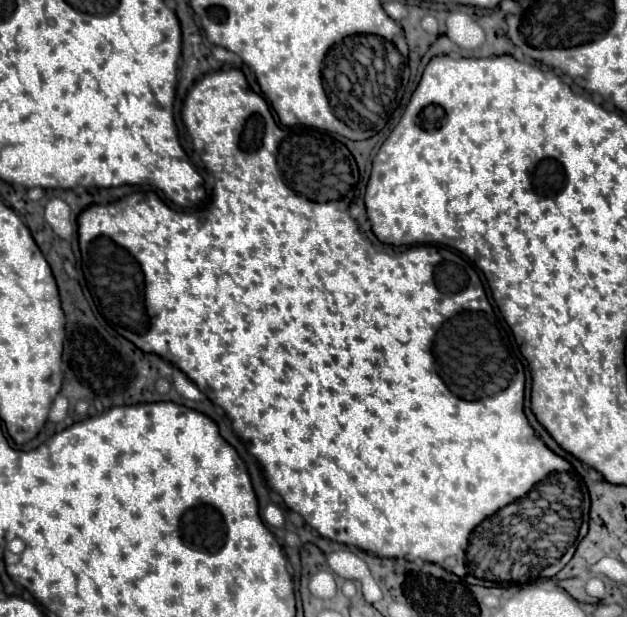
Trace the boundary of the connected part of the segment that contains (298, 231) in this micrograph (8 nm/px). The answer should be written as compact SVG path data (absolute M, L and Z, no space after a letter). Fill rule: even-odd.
M240 69L216 71L196 81L186 95L182 121L192 137L194 151L216 179L212 201L202 211L178 213L154 191L140 191L124 197L122 201L92 205L82 211L78 217L78 235L84 275L90 293L98 299L100 313L116 333L132 341L138 349L156 353L170 361L190 381L194 381L214 405L226 411L232 419L232 429L250 443L248 451L262 463L268 487L284 499L284 505L290 511L298 513L304 523L316 529L324 539L358 547L378 557L402 557L406 561L424 559L442 565L467 584L484 587L480 579L472 577L464 563L468 535L472 529L488 515L494 515L500 507L512 503L512 499L524 497L546 475L568 471L570 463L554 455L534 435L534 429L526 421L522 405L524 367L518 359L518 351L510 351L508 343L498 343L500 333L496 327L496 315L488 303L476 267L460 253L442 245L418 245L402 250L383 245L378 250L346 211L354 183L358 183L358 167L346 145L336 137L310 127L280 129L268 111L266 101L248 87Z

